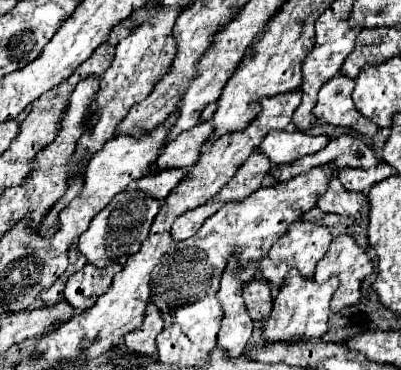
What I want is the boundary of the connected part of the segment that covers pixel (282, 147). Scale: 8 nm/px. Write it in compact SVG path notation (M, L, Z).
M273 129L269 131L269 135L265 135L259 149L267 153L273 165L281 167L281 165L291 165L309 153L317 153L321 147L325 147L325 143L329 143L327 135L311 137L303 131Z

